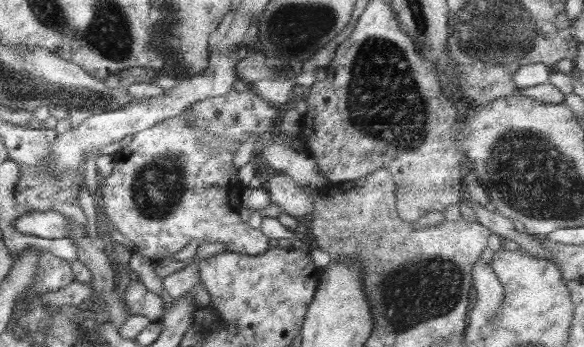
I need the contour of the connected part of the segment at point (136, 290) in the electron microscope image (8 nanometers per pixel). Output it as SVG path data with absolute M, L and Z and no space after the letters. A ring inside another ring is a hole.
M130 282L124 291L124 305L127 313L143 316L149 321L160 320L165 313L160 296L151 293L140 282Z

